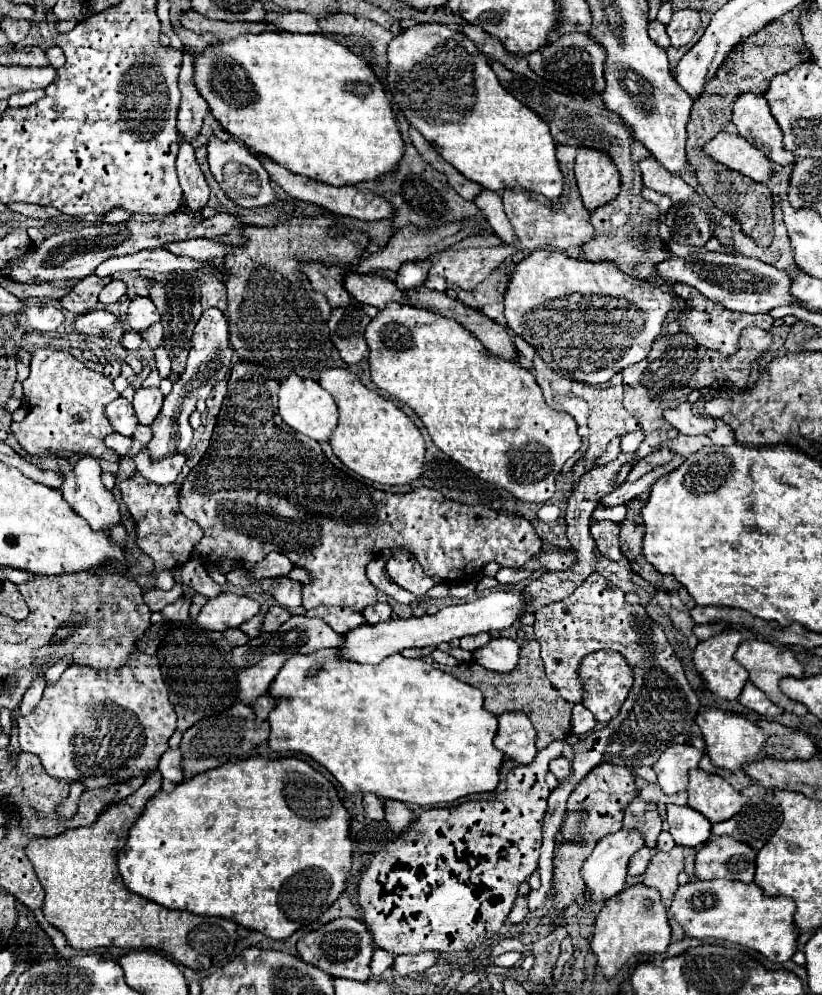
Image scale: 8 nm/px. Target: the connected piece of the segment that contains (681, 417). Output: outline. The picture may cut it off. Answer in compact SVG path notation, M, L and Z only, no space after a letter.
M681 404L679 408L673 410L665 410L663 412L665 420L675 426L681 434L709 434L711 430L715 430L715 420L713 418L703 418L703 416L695 416L689 408L689 404Z

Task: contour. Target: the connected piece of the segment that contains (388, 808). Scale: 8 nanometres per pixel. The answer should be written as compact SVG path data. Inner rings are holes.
M397 800L385 802L385 820L389 822L391 830L395 830L395 834L405 832L413 824L413 818L415 816L407 804L401 804Z

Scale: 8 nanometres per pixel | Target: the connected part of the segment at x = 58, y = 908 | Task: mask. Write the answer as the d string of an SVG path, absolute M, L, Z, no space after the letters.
M159 772L149 774L137 792L105 808L93 826L73 828L49 840L33 840L25 852L45 890L43 912L47 922L59 928L73 948L153 948L195 972L207 972L231 958L237 924L227 918L195 916L155 904L127 890L117 870L117 850L125 846L129 830L143 814L149 798L161 790L161 780Z

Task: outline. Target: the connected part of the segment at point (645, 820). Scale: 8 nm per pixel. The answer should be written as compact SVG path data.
M635 798L625 810L623 828L641 832L645 838L645 846L649 846L651 850L657 850L657 836L661 834L661 816L655 804Z

